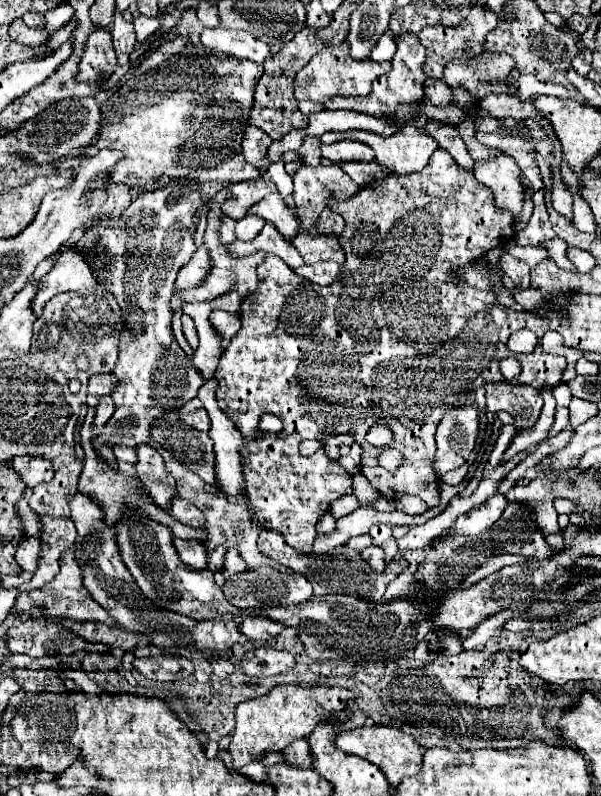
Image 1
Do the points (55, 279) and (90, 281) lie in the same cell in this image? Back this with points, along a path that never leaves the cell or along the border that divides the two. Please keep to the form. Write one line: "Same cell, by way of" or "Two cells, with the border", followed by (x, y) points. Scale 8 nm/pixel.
Same cell, by way of (72, 276)

